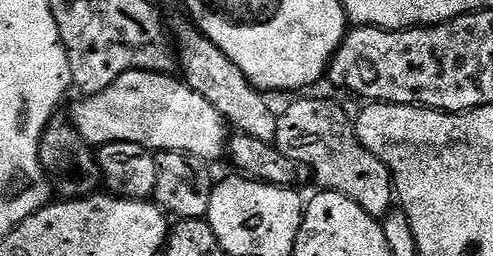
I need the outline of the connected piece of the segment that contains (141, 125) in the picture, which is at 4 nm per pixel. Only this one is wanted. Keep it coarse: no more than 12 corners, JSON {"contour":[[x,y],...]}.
{"contour":[[138,69],[82,98],[90,145],[214,161],[231,128],[169,73]]}

